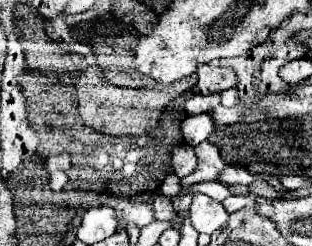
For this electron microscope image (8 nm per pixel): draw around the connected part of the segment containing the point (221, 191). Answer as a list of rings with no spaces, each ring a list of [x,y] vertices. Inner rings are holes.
[[[215,181],[197,183],[197,185],[195,185],[195,191],[201,191],[201,193],[209,195],[209,197],[215,199],[215,201],[225,201],[225,199],[231,195],[231,191],[229,191],[227,185],[221,185],[221,183],[215,183]]]

